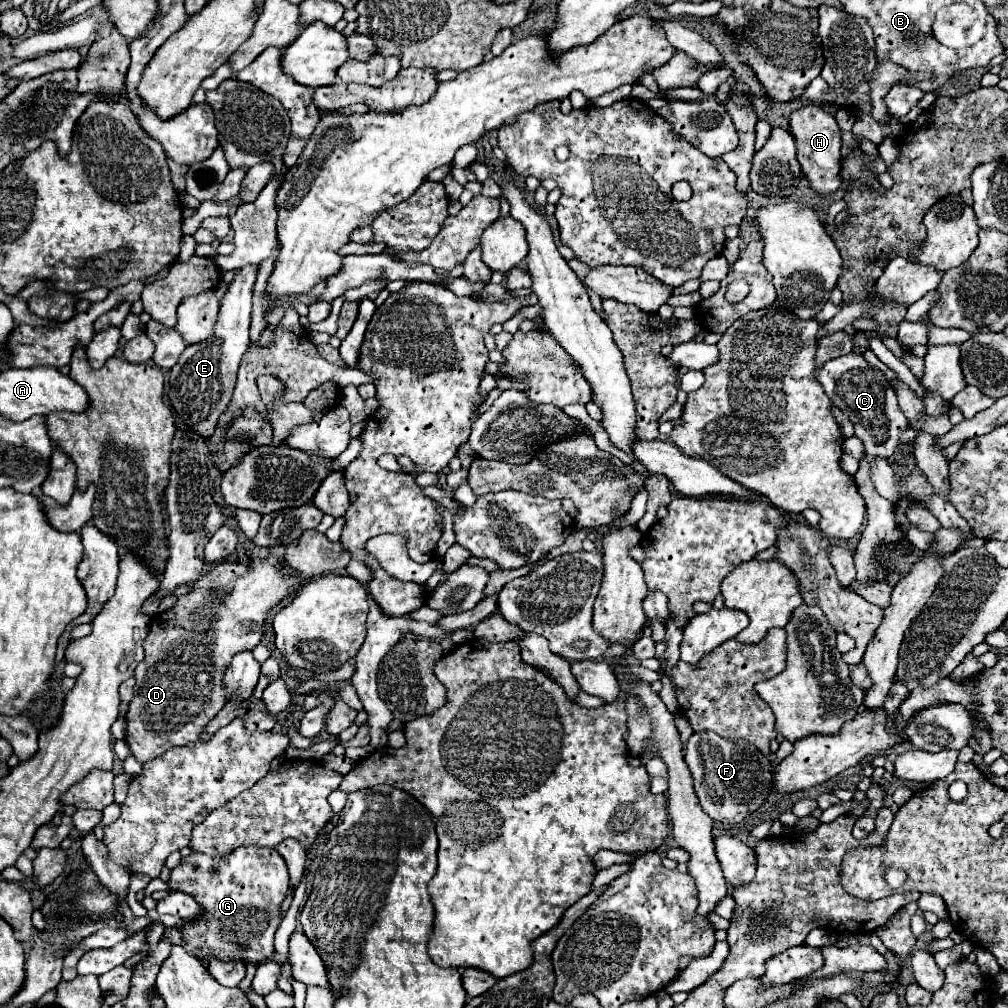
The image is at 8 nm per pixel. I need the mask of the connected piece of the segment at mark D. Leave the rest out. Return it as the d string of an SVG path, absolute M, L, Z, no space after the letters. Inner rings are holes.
M279 556L255 558L251 564L221 562L195 580L191 584L191 592L179 596L171 610L159 612L151 618L149 634L143 640L145 660L135 668L135 700L129 704L125 714L125 742L141 764L161 756L173 746L185 746L199 740L207 722L211 722L225 706L223 674L231 664L231 658L241 650L253 650L261 642L269 610L279 606L287 596L297 594L303 584L305 582L299 574Z

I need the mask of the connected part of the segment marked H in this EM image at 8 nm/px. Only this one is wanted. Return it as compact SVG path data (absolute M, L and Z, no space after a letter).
M805 106L791 116L791 134L797 140L797 160L809 188L821 196L833 194L841 186L841 130L835 118L819 106Z

